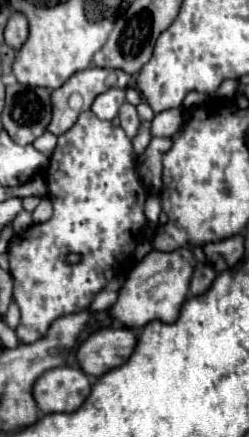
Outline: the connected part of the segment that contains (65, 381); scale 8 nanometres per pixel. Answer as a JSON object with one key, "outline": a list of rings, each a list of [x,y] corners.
{"outline":[[[59,366],[37,380],[33,394],[45,414],[75,412],[91,394],[91,380],[81,368]]]}

